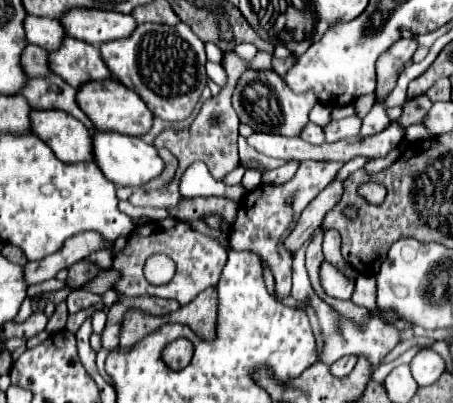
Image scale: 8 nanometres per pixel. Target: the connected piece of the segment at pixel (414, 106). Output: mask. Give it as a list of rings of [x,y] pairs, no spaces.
[[[426,94],[422,96],[414,96],[414,98],[408,98],[404,104],[402,104],[402,116],[396,120],[400,126],[408,128],[412,124],[418,124],[422,122],[422,118],[426,116],[426,110],[430,110],[432,102]]]

